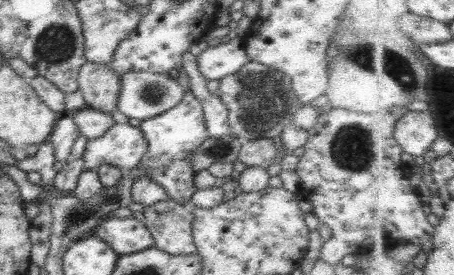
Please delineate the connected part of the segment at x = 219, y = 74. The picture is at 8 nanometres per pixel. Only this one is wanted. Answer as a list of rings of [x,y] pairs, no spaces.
[[[242,37],[231,38],[227,43],[210,46],[197,57],[198,71],[208,80],[222,79],[238,73],[248,60]]]

